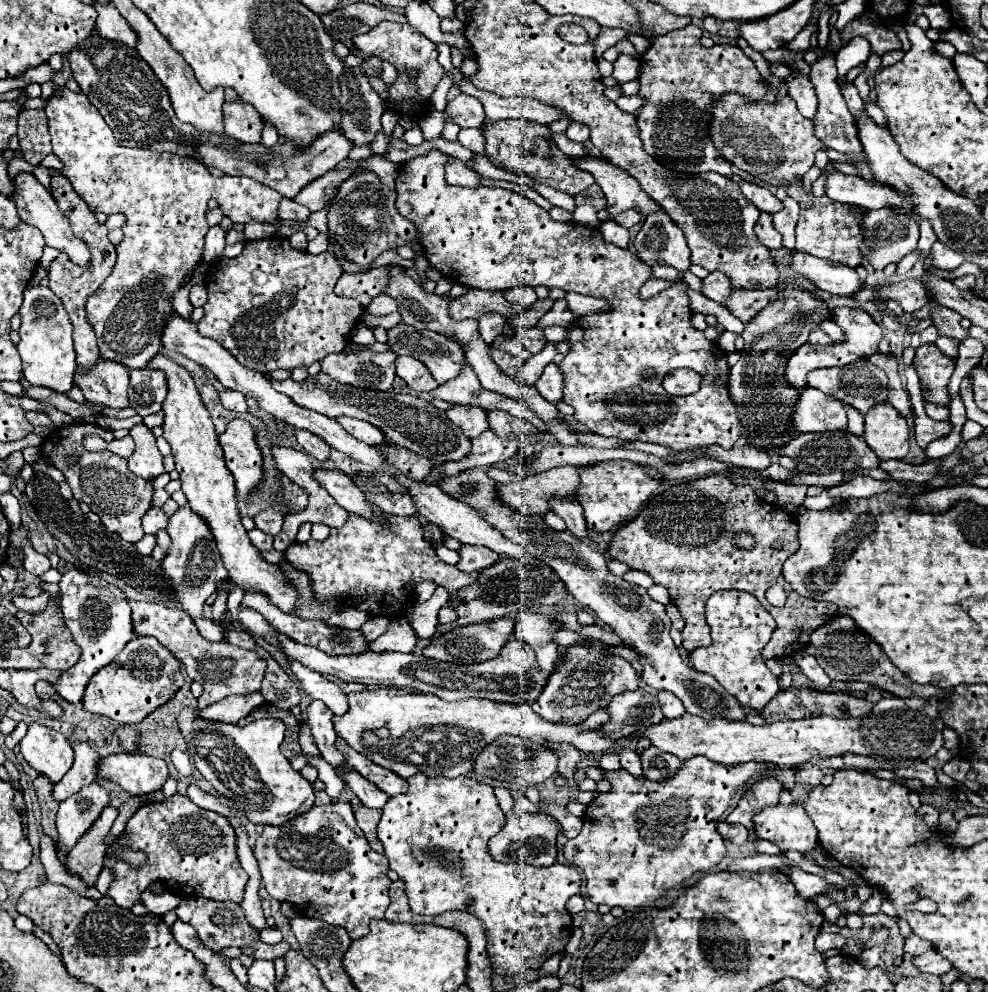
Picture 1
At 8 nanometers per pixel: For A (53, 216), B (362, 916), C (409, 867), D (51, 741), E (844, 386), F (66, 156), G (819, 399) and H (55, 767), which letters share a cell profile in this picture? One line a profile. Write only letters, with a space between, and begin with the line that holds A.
A
B
C
D H
E
F
G

